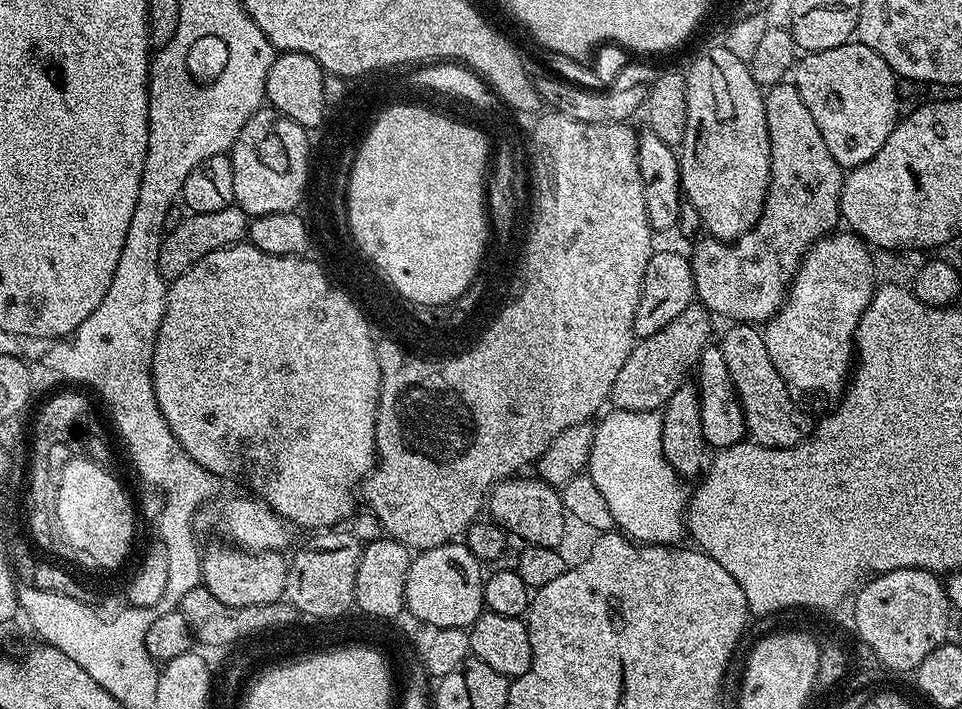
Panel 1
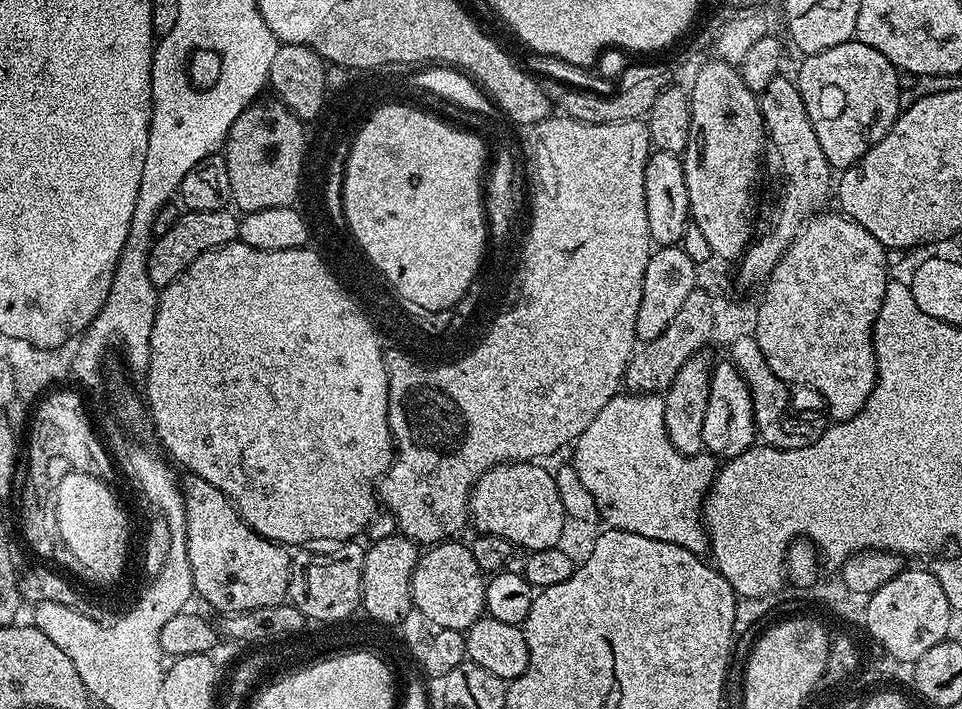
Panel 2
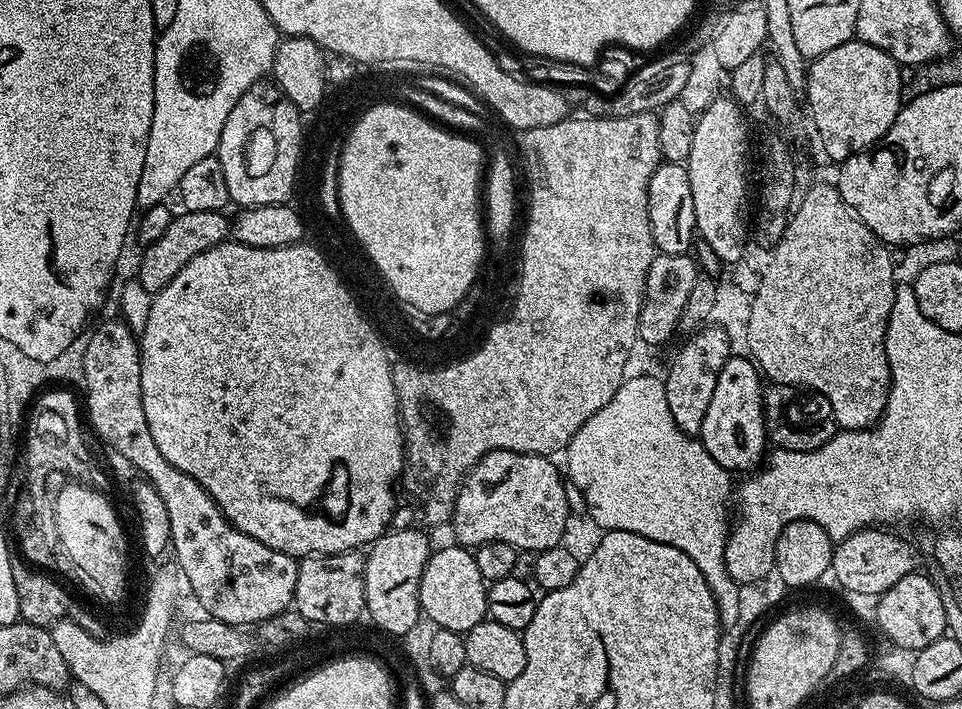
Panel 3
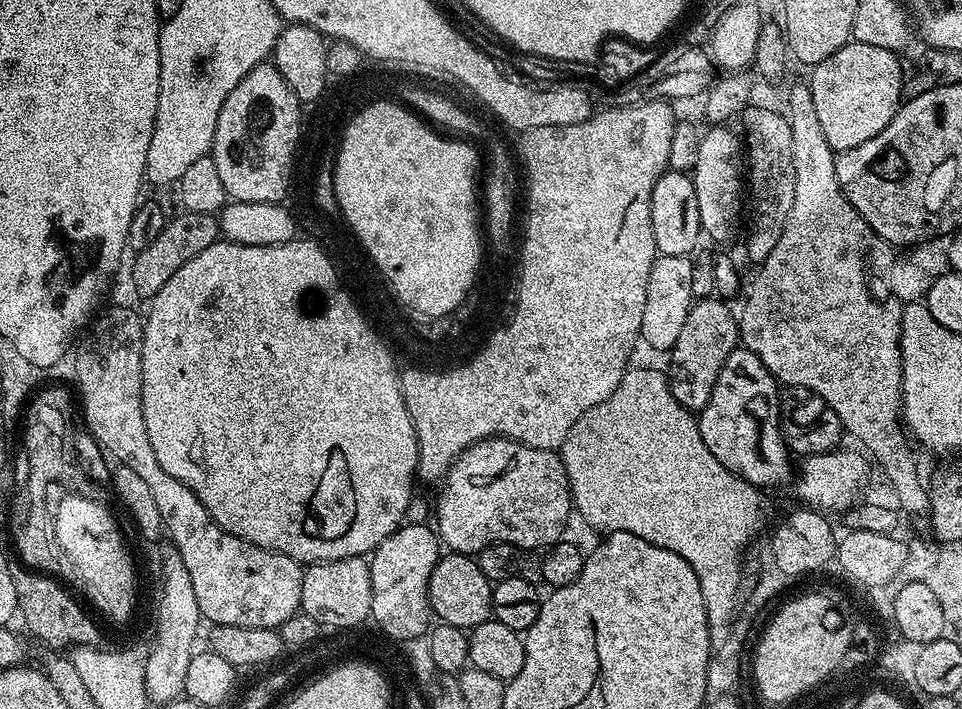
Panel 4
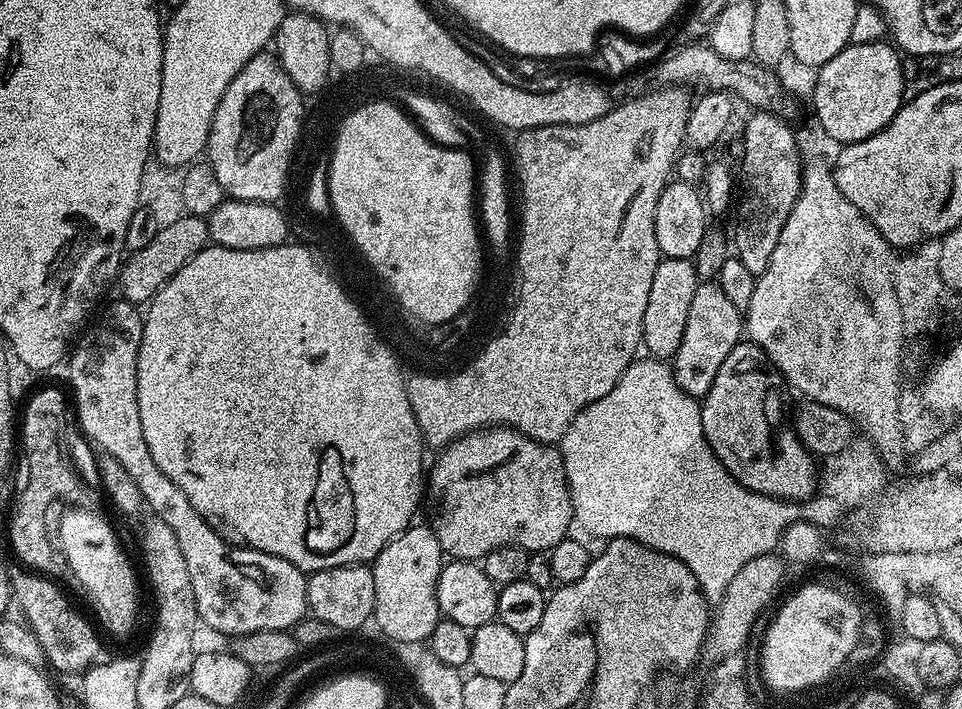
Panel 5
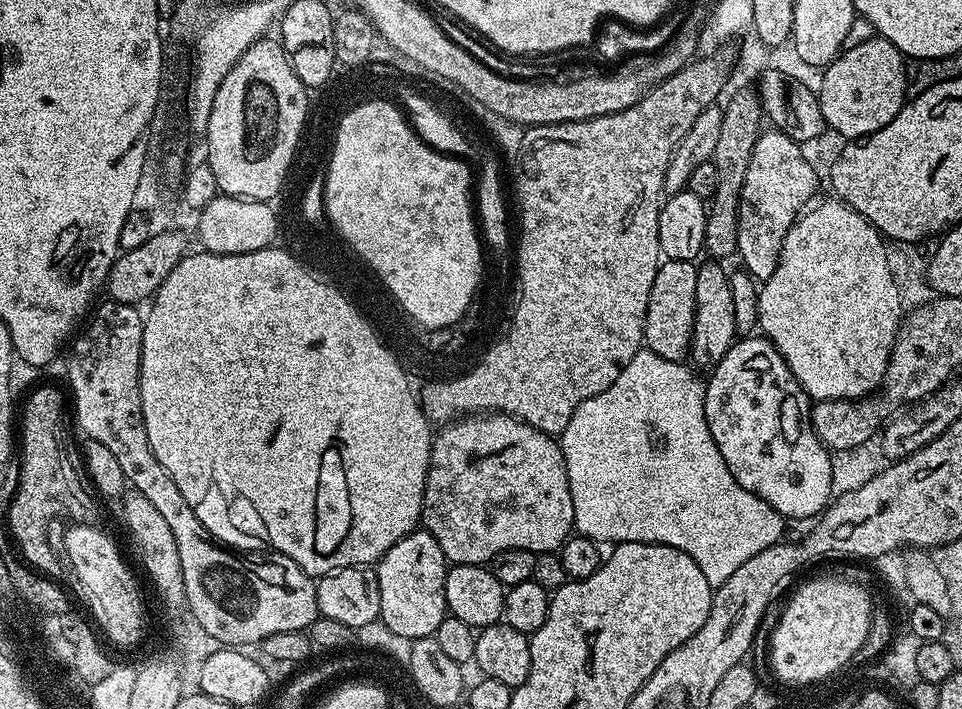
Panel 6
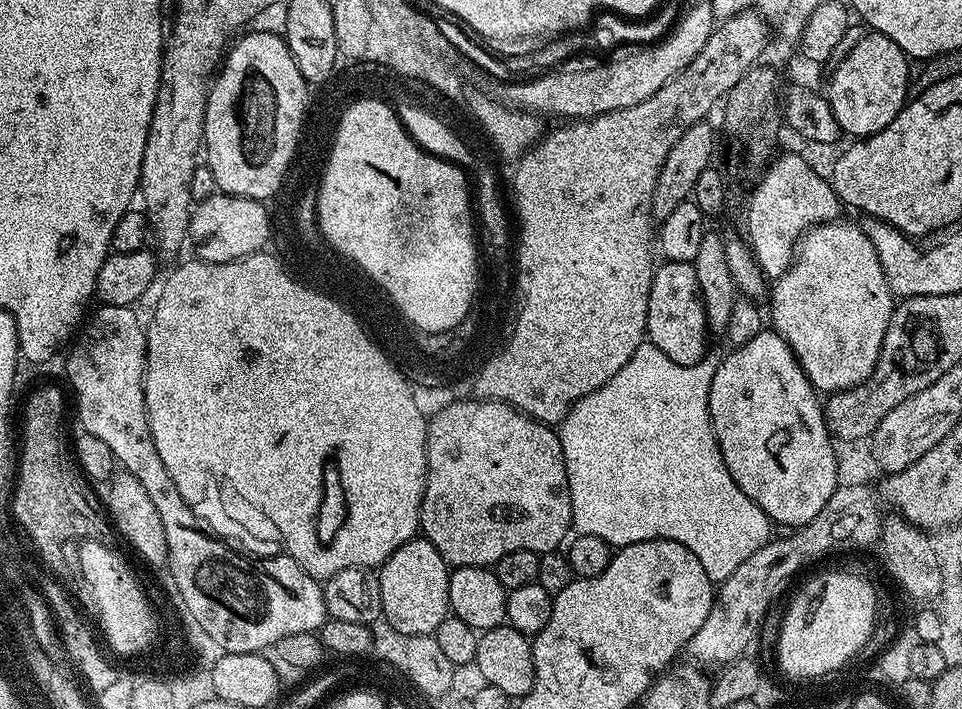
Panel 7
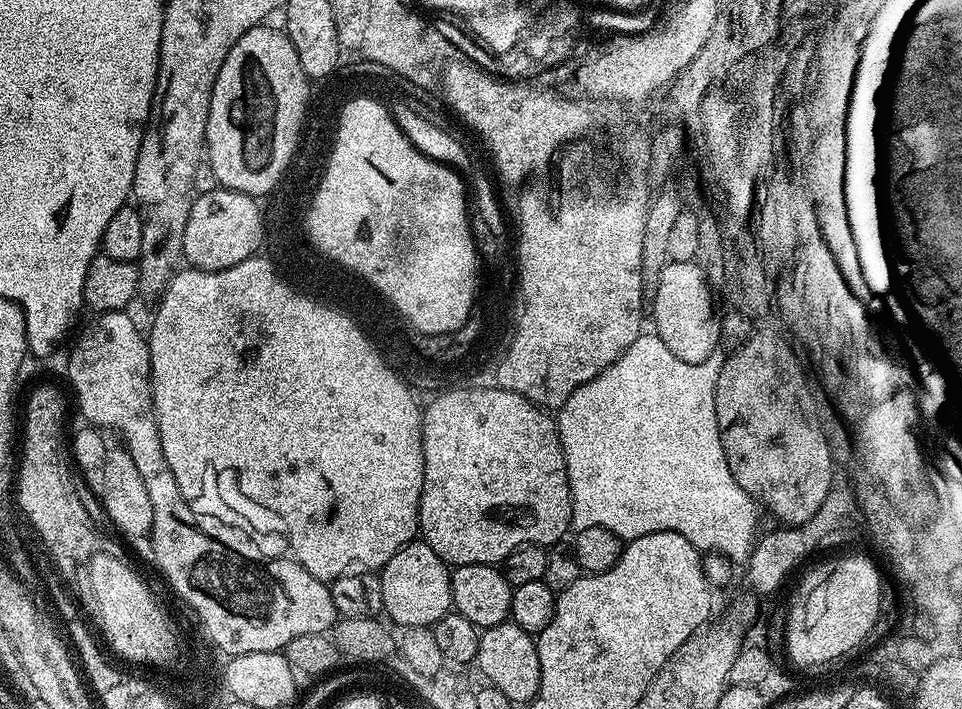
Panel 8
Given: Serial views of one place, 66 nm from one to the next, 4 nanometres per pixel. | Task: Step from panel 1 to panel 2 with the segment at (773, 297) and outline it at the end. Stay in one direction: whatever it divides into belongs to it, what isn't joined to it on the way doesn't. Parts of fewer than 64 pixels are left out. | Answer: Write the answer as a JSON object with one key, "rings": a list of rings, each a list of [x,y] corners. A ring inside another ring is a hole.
{"rings":[[[787,75],[776,76],[766,86],[766,90],[759,93],[760,113],[764,119],[764,130],[767,139],[776,147],[776,156],[780,159],[780,168],[785,172],[784,193],[780,196],[780,209],[776,212],[776,225],[772,232],[768,232],[764,237],[757,239],[749,247],[739,261],[740,280],[744,284],[756,284],[767,281],[776,270],[776,265],[784,257],[784,251],[792,244],[792,239],[796,237],[797,232],[817,215],[825,207],[828,195],[834,192],[834,169],[826,162],[826,154],[822,154],[822,145],[818,142],[818,134],[814,134],[814,126],[810,126],[810,114],[806,114],[806,106],[802,102],[802,94],[796,89],[795,79],[786,78]]]}

